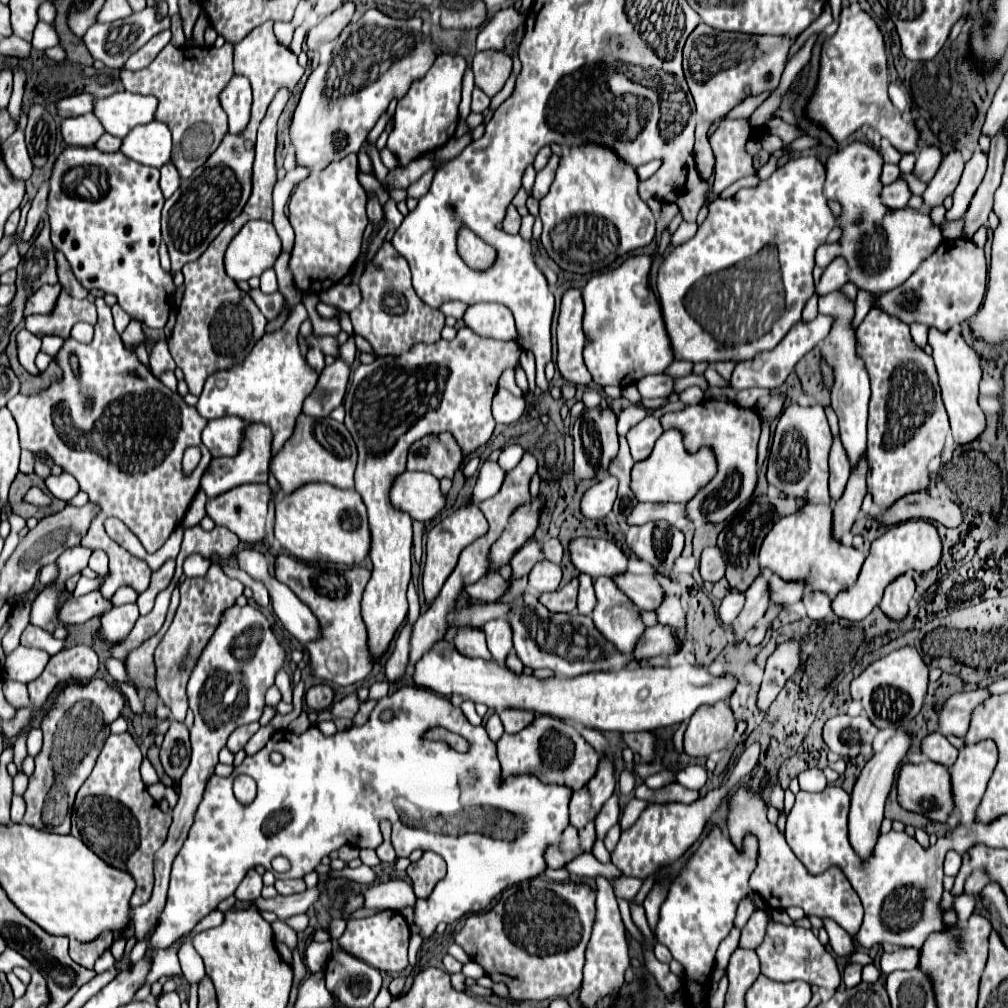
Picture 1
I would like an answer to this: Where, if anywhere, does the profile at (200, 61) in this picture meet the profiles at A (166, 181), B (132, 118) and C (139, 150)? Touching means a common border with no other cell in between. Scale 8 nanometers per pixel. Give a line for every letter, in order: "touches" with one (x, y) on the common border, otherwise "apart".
A: touches (177, 170)
B: touches (147, 94)
C: touches (171, 135)

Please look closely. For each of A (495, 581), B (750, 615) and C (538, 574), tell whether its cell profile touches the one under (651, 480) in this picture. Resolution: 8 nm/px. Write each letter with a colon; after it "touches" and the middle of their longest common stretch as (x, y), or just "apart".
A: apart
B: apart
C: apart

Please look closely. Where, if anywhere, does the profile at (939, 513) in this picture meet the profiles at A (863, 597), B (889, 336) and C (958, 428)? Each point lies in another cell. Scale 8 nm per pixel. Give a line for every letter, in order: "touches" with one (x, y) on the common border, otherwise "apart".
A: touches (912, 519)
B: touches (900, 499)
C: apart

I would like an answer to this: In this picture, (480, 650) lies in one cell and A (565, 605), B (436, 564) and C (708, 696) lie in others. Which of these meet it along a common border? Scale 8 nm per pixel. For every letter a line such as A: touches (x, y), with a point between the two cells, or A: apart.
A: apart
B: apart
C: touches (469, 656)

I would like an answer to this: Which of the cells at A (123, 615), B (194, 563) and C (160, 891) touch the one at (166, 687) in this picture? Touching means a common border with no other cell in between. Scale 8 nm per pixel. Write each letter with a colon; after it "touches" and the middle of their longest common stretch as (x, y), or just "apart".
A: apart
B: touches (202, 575)
C: touches (201, 652)

